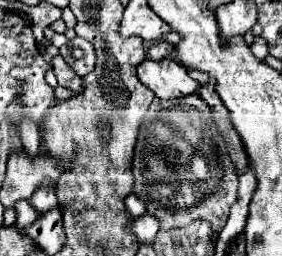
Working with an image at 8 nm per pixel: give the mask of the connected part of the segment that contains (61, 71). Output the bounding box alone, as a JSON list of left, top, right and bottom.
[51,56,81,92]

